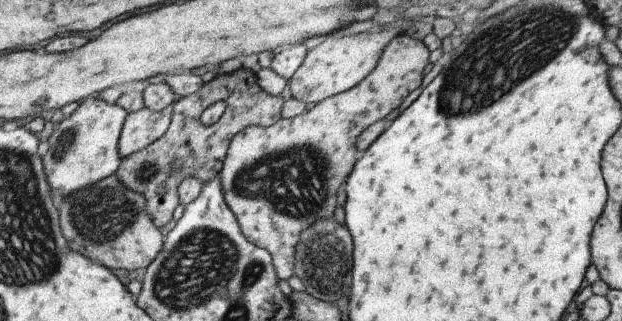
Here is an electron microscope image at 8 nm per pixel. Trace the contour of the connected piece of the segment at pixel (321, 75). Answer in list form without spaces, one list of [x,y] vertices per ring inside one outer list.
[[[402,24],[389,25],[383,30],[344,36],[329,36],[324,42],[307,51],[303,64],[290,78],[293,98],[305,104],[317,104],[336,94],[352,89],[377,66],[385,47],[403,30]]]

